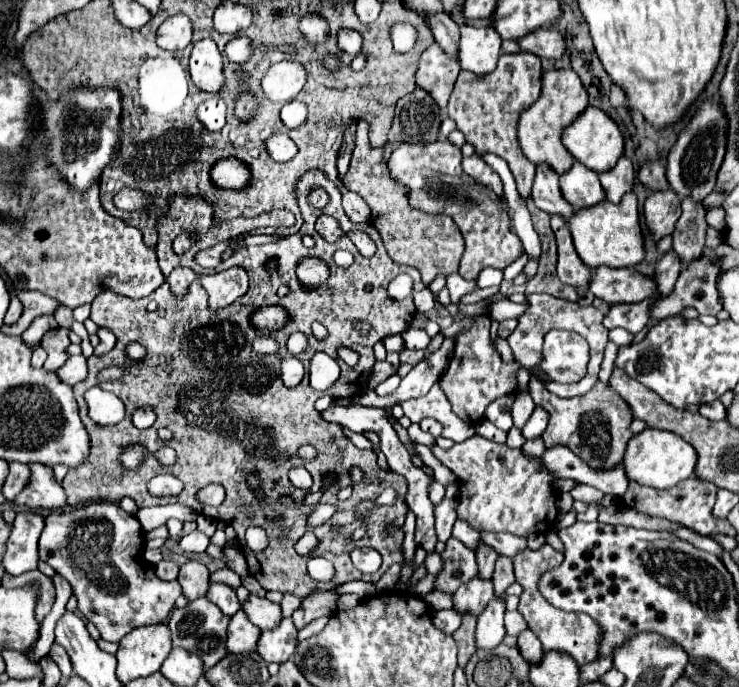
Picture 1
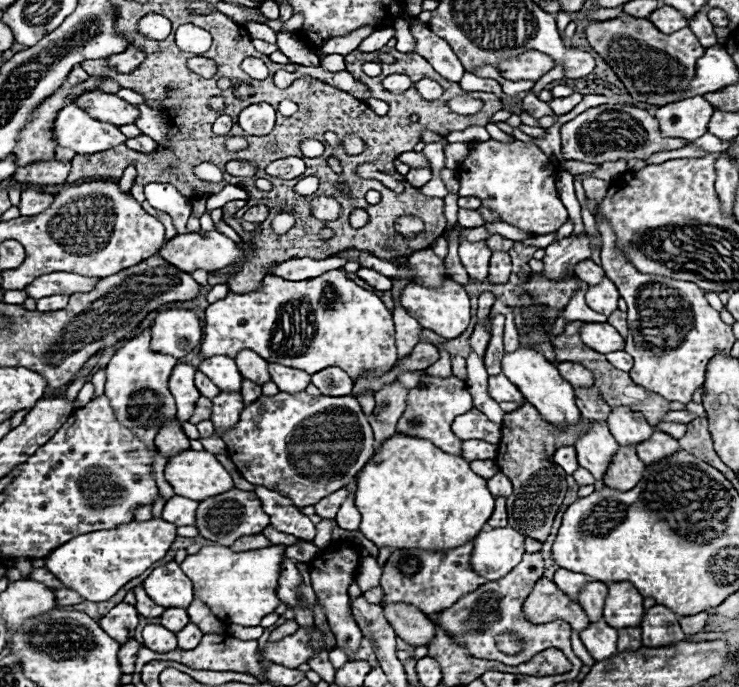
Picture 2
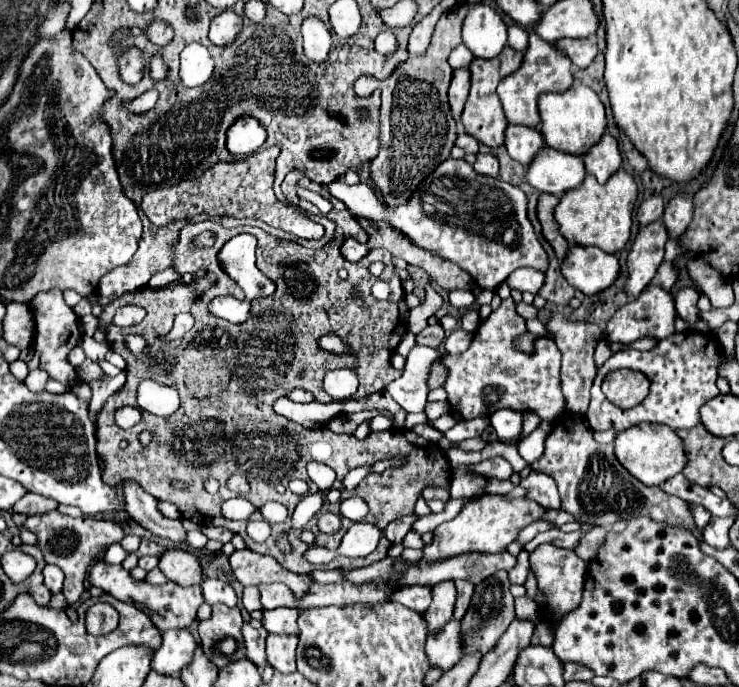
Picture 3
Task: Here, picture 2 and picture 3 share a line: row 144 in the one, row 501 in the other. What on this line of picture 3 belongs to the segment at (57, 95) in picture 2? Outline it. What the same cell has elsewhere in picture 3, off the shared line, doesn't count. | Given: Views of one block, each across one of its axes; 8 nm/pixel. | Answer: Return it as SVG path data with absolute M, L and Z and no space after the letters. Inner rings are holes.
M26 492L16 504L14 504L14 512L24 512L24 514L42 514L42 512L50 512L56 510L58 502L34 492Z

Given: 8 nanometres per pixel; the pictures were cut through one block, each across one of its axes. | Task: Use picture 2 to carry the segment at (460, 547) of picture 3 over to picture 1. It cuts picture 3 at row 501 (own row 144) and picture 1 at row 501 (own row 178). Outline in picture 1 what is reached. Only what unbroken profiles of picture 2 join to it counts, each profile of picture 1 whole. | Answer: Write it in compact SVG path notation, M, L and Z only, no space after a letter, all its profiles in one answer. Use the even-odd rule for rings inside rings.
M474 434L466 442L454 444L450 450L434 446L432 454L458 476L460 482L458 518L468 520L472 528L530 536L546 528L548 514L550 528L556 524L558 508L552 486L556 476L542 466L540 458L528 456L520 448L496 444L478 434Z

